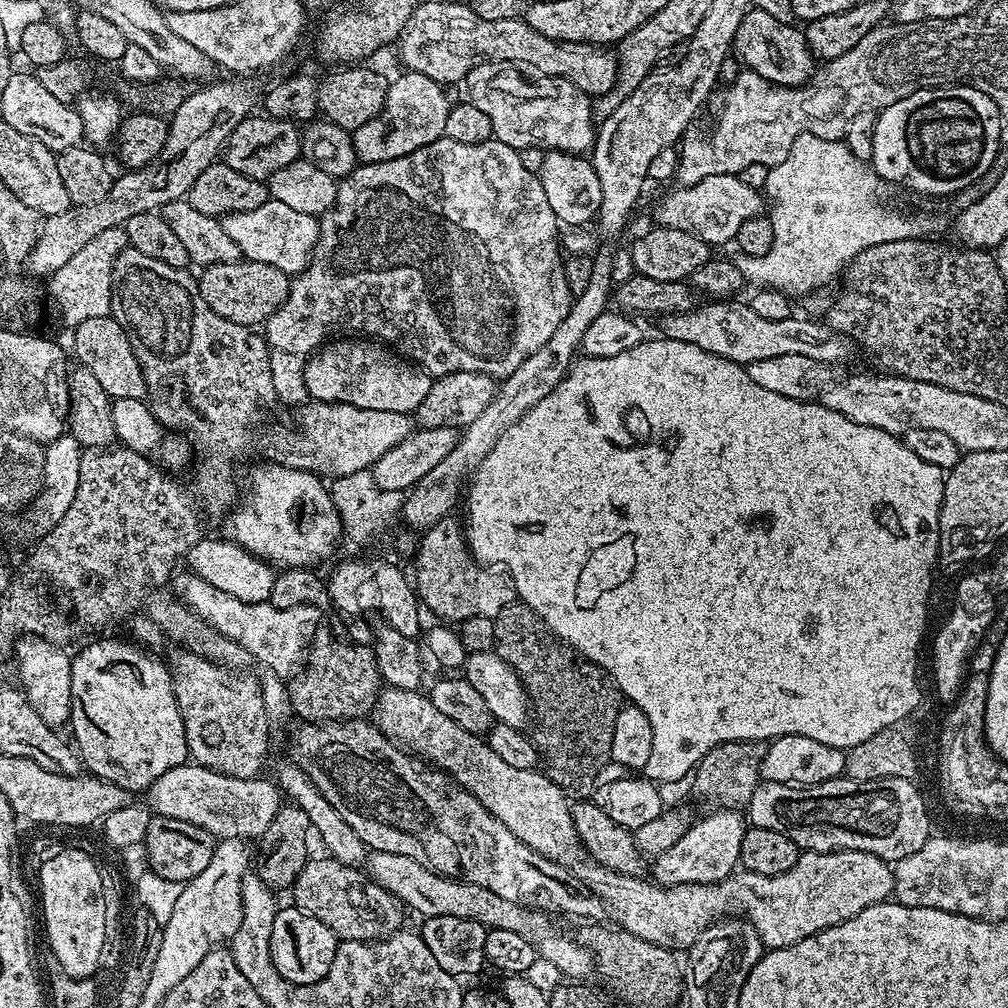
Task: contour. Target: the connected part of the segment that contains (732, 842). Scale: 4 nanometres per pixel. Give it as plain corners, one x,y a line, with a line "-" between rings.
731,808
712,812
701,820
699,817
686,830
686,834
670,846
670,850
651,861
650,876
655,883
666,888
672,888
675,884
717,884
737,871
746,827
745,813

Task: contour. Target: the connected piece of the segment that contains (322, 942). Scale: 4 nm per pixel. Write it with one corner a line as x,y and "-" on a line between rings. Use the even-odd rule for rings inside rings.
295,906
277,907
274,914
274,926
270,926
270,958
274,962
274,970
295,984
317,984
330,970
330,962
334,962
338,938
318,918
306,914

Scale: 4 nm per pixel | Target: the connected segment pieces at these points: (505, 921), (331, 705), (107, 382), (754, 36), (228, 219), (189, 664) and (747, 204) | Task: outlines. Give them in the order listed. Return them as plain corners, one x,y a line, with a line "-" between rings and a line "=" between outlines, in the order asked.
369,851
366,856
366,872
376,883
387,888
401,904
421,912
421,917
450,914
454,918
470,918
483,924
485,928
498,930
514,930
514,934
522,934
526,942
536,948
537,957
544,960
552,968
557,968
564,978
588,978
594,972
593,956
579,945
571,935
563,936
560,932
548,928
539,911
522,904
515,904
506,898
498,898
494,890
486,890
477,884
458,880
450,876
439,876
426,866
414,862
414,858
406,858
406,854
390,854
389,852
=
317,631
306,653
302,671
293,675
287,685
291,711
296,711
301,716
299,719
304,722
343,722
367,717
376,707
376,697
382,687
376,656
371,647
360,643
335,644
331,634
324,631
=
111,314
100,318
87,318
86,322
75,325
73,332
76,332
72,336
72,344
76,347
77,361
98,378
99,385
112,400
141,399
145,395
144,371
141,370
140,362
136,359
136,351
132,348
132,337
124,331
124,327
=
753,6
742,18
732,39
731,51
744,63
745,69
752,69
774,84
783,88
798,88
807,84
814,71
814,57
807,46
807,38
795,23
773,18
771,14
=
271,198
254,210
230,213
223,217
222,223
243,259
266,262
266,266
278,266
278,270
289,274
300,272
308,265
320,237
320,221
317,217
302,214
=
176,650
176,653
174,653
172,657
167,657
166,663
168,665
168,671
172,673
174,698
178,702
178,710
182,714
182,726
186,730
186,742
188,743
189,757
191,757
195,763
203,766
203,768
209,768
210,770
221,772
227,776
246,778
247,780
257,779
257,777
263,773
260,771
263,770
264,759
268,756
268,723
270,723
268,708
264,705
264,693
261,685
256,685
248,676
235,676
235,674
231,672
233,670
231,667
221,666
212,660
206,660
204,657
198,656
196,653
187,650
=
739,175
703,178
696,185
676,186
656,204
657,225
666,228
686,230
702,238
709,246
735,241
742,222
761,215
765,211
766,200
761,189
751,188
740,180

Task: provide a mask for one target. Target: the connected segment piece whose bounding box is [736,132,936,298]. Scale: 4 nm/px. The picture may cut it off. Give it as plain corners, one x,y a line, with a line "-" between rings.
807,132
794,138
790,154
783,162
769,167
769,177
763,186
770,201
770,219
774,226
774,246
770,254
759,258
740,258
736,260
738,269
744,275
747,285
754,288
777,288
789,298
803,298
815,288
831,285
831,280
841,275
851,264
853,258
862,254
870,246
896,244
900,240
919,240
927,237
936,228
932,216
907,216
895,212
880,201
880,175
865,161
854,156
844,140
827,140

